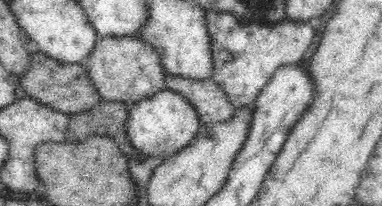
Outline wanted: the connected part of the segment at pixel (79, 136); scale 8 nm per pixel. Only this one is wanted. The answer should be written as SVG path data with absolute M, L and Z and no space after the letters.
M101 99L92 110L71 114L67 131L69 141L84 142L92 135L107 136L115 140L131 160L146 158L130 144L126 130L128 106L125 102Z

